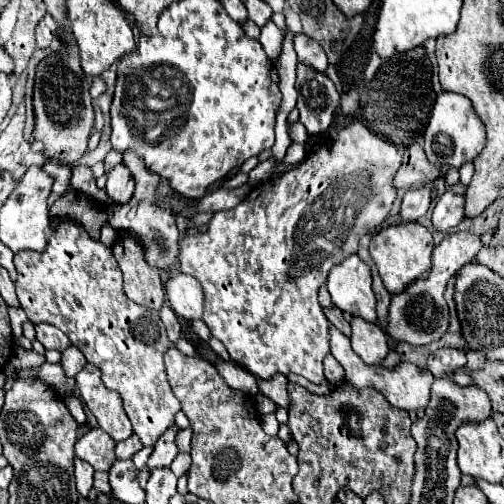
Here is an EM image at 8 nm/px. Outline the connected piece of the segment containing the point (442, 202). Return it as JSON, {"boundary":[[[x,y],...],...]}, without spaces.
{"boundary":[[[445,191],[439,197],[439,201],[433,209],[433,215],[431,215],[431,223],[433,223],[435,231],[441,231],[441,233],[453,231],[465,217],[463,205],[465,205],[463,195],[453,195],[451,191]]]}

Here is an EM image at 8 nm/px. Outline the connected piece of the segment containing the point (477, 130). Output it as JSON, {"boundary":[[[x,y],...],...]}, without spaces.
{"boundary":[[[443,93],[433,105],[433,113],[423,131],[423,149],[433,165],[449,165],[459,169],[463,163],[473,161],[485,147],[485,127],[477,117],[471,101],[465,95]]]}

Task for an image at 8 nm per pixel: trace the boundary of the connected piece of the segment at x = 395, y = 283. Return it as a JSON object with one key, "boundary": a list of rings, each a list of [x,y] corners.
{"boundary":[[[399,223],[399,225],[381,229],[373,237],[373,241],[369,245],[369,253],[379,269],[385,289],[391,295],[395,295],[395,293],[403,293],[411,285],[411,281],[417,281],[431,271],[433,247],[435,247],[435,243],[433,243],[433,235],[429,233],[429,229],[425,229],[419,223]]]}

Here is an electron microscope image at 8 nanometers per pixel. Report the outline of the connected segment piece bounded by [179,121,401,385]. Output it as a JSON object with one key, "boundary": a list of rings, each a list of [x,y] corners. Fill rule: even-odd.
{"boundary":[[[353,121],[351,125],[347,125],[343,129],[343,133],[331,143],[331,145],[323,145],[319,151],[315,151],[313,155],[309,155],[305,161],[301,161],[295,169],[291,169],[289,173],[283,173],[279,177],[273,177],[271,181],[255,187],[237,207],[233,209],[227,209],[227,211],[217,211],[213,215],[213,219],[209,221],[207,225],[207,231],[203,233],[197,233],[197,235],[187,235],[181,243],[181,267],[179,271],[181,273],[187,273],[191,277],[195,277],[203,291],[205,291],[205,299],[203,299],[203,321],[205,325],[211,329],[211,335],[217,337],[229,351],[231,359],[237,361],[239,367],[247,369],[249,373],[261,377],[261,379],[269,379],[273,377],[275,373],[297,373],[297,375],[303,375],[305,379],[309,379],[311,383],[319,385],[325,381],[325,375],[323,375],[323,359],[325,355],[329,353],[329,339],[327,339],[327,317],[323,315],[321,311],[321,305],[317,301],[317,289],[319,285],[323,285],[327,281],[327,273],[331,271],[331,267],[335,267],[337,263],[341,263],[345,257],[353,255],[357,251],[357,245],[359,245],[359,239],[367,233],[367,231],[373,231],[377,229],[383,219],[389,215],[389,209],[395,201],[395,195],[397,191],[393,189],[391,185],[391,179],[395,175],[395,171],[399,169],[401,165],[401,153],[395,145],[379,139],[377,135],[373,135],[365,125],[363,121]]]}

